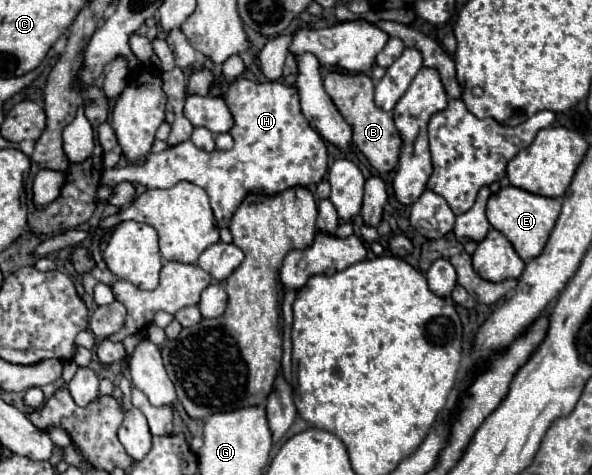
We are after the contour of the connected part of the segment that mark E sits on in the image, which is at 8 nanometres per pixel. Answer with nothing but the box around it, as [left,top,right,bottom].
[486,185,560,261]

